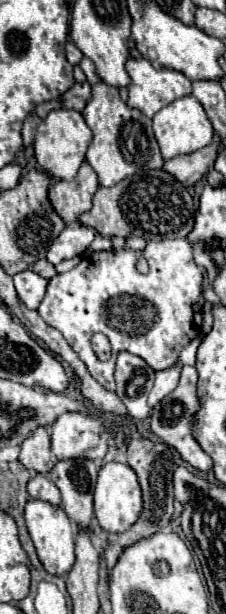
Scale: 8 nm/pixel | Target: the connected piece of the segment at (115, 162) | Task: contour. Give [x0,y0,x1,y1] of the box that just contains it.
[82,82,164,186]

